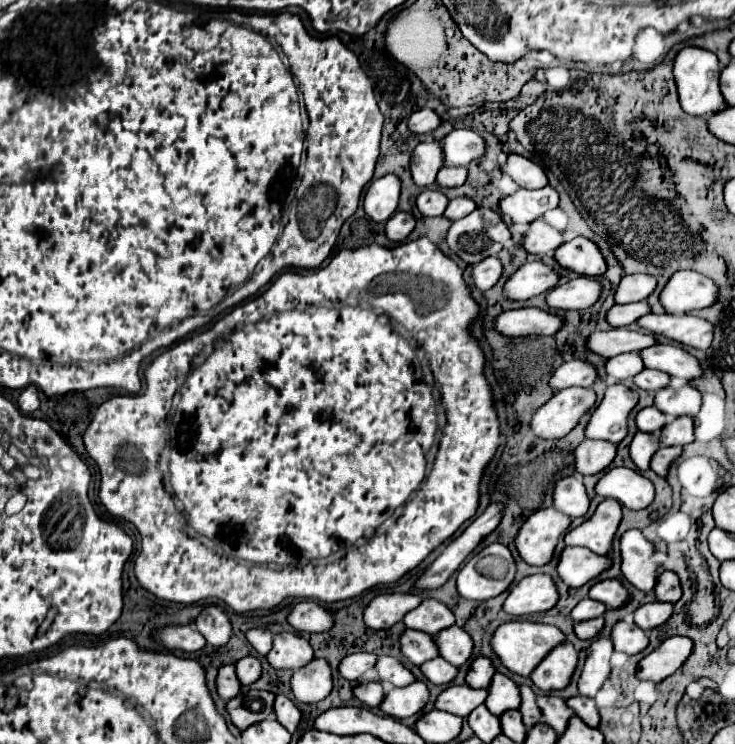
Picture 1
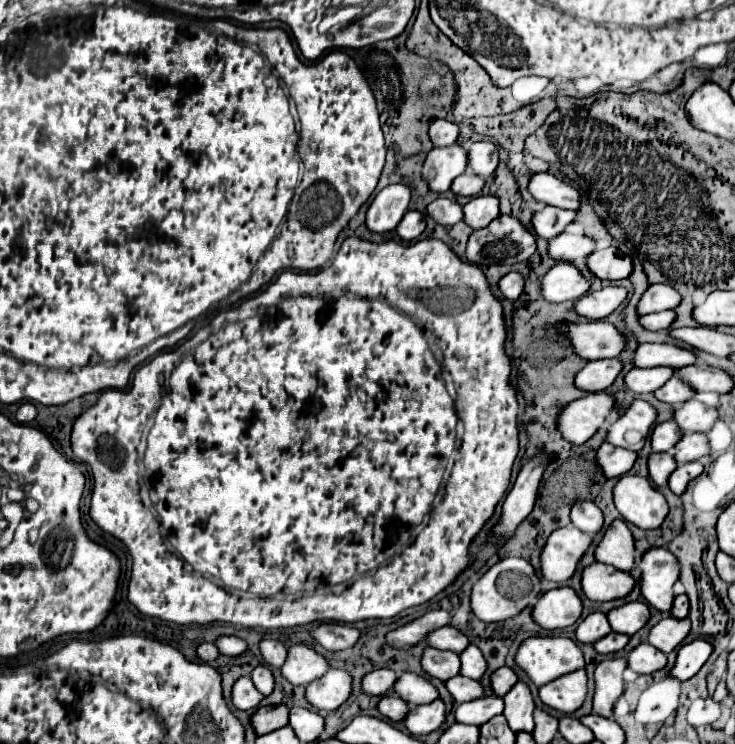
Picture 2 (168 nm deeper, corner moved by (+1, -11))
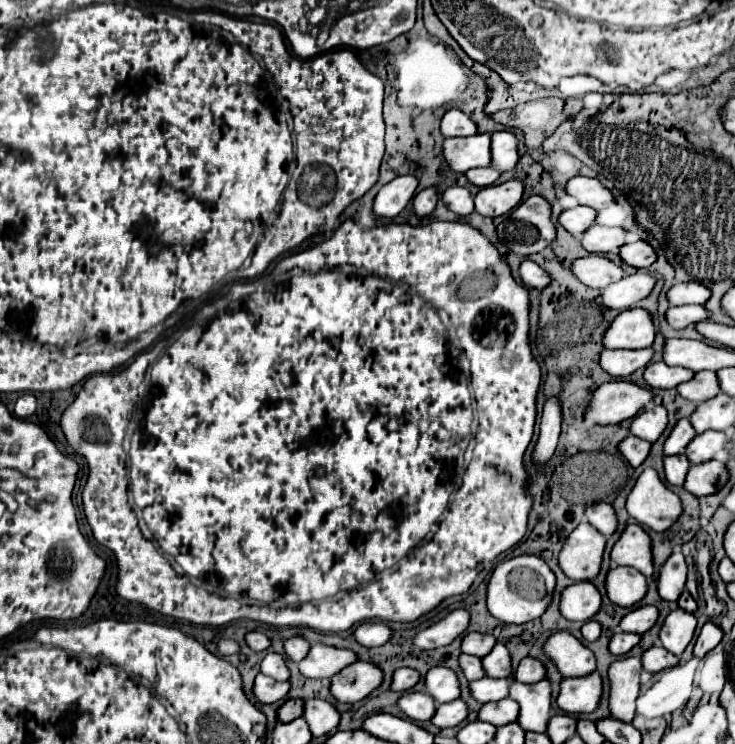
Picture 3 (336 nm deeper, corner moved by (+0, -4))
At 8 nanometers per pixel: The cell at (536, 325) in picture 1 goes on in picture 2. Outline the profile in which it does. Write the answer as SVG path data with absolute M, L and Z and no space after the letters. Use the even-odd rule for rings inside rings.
M608 320L562 326L560 332L572 342L576 354L586 360L618 358L628 344L628 338Z

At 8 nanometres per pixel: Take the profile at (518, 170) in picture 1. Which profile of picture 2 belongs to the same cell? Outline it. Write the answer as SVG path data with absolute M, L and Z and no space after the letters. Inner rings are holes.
M534 174L530 178L528 188L538 202L544 202L556 208L580 210L580 192L552 174Z

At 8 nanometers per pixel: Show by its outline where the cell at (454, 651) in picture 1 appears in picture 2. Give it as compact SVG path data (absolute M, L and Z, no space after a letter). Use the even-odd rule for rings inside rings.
M468 646L462 654L460 654L460 660L462 660L462 676L468 676L468 678L474 678L474 680L480 680L488 668L486 664L486 658L482 654L482 650L478 646Z

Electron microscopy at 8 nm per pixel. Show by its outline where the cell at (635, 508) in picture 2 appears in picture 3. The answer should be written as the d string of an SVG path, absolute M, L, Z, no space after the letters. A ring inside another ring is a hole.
M645 469L627 495L627 513L643 527L667 531L681 513L679 497L665 487L655 469Z

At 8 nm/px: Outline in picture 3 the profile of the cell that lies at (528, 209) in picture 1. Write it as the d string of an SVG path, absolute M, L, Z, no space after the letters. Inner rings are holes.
M573 207L565 209L559 215L559 225L565 227L573 237L581 237L583 229L587 229L595 219L595 209L591 207Z

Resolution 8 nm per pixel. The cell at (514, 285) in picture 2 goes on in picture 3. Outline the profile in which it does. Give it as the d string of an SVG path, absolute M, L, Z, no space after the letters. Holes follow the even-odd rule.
M523 259L521 265L519 265L519 277L523 281L525 287L531 287L531 289L543 289L549 281L547 273L533 261L529 259Z

